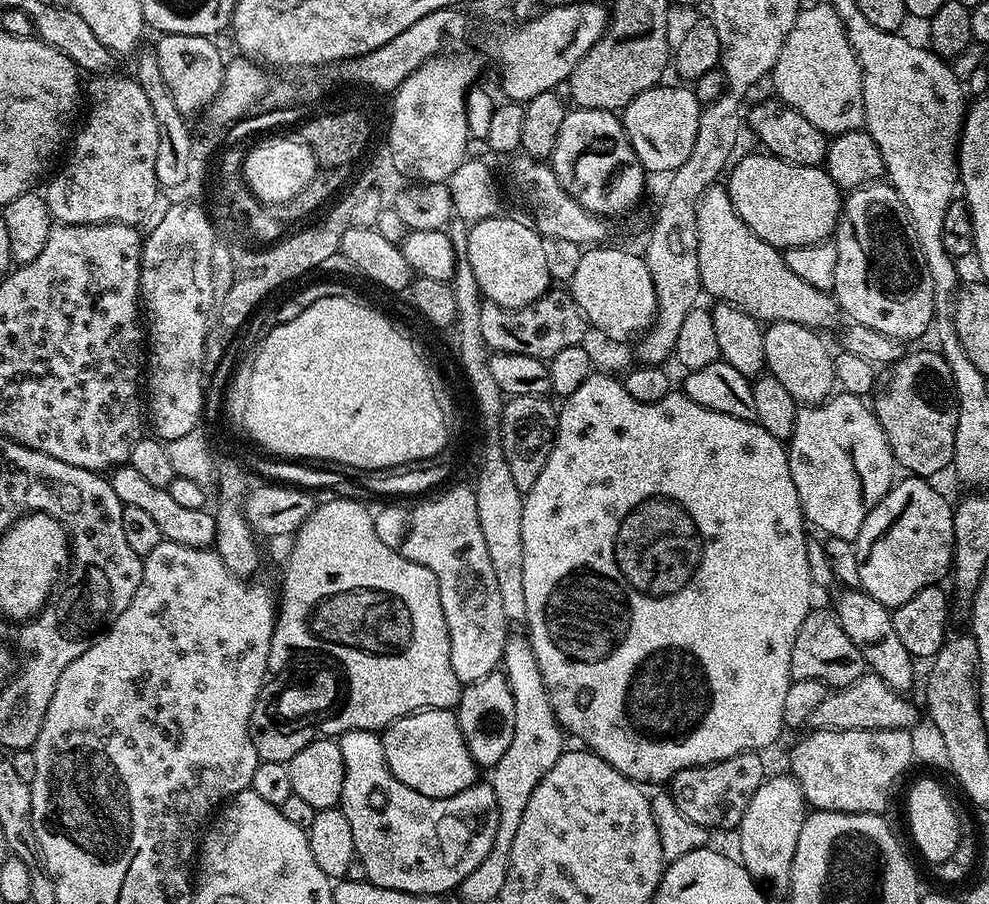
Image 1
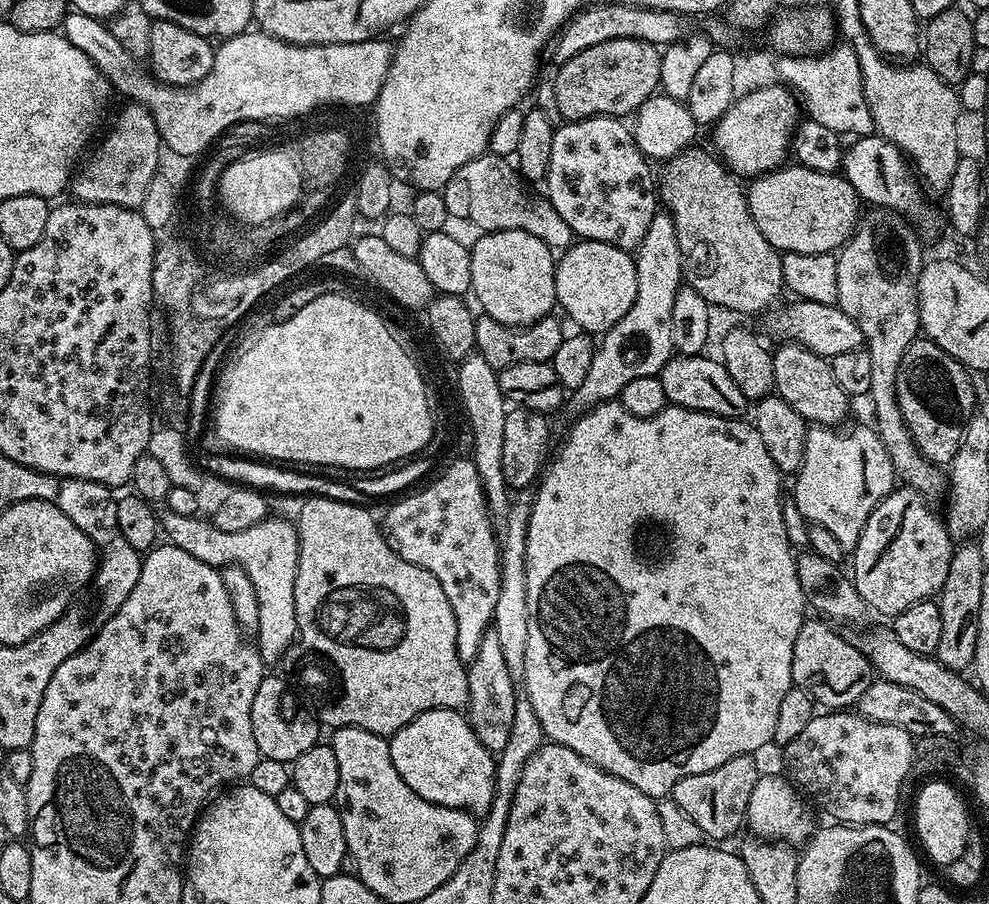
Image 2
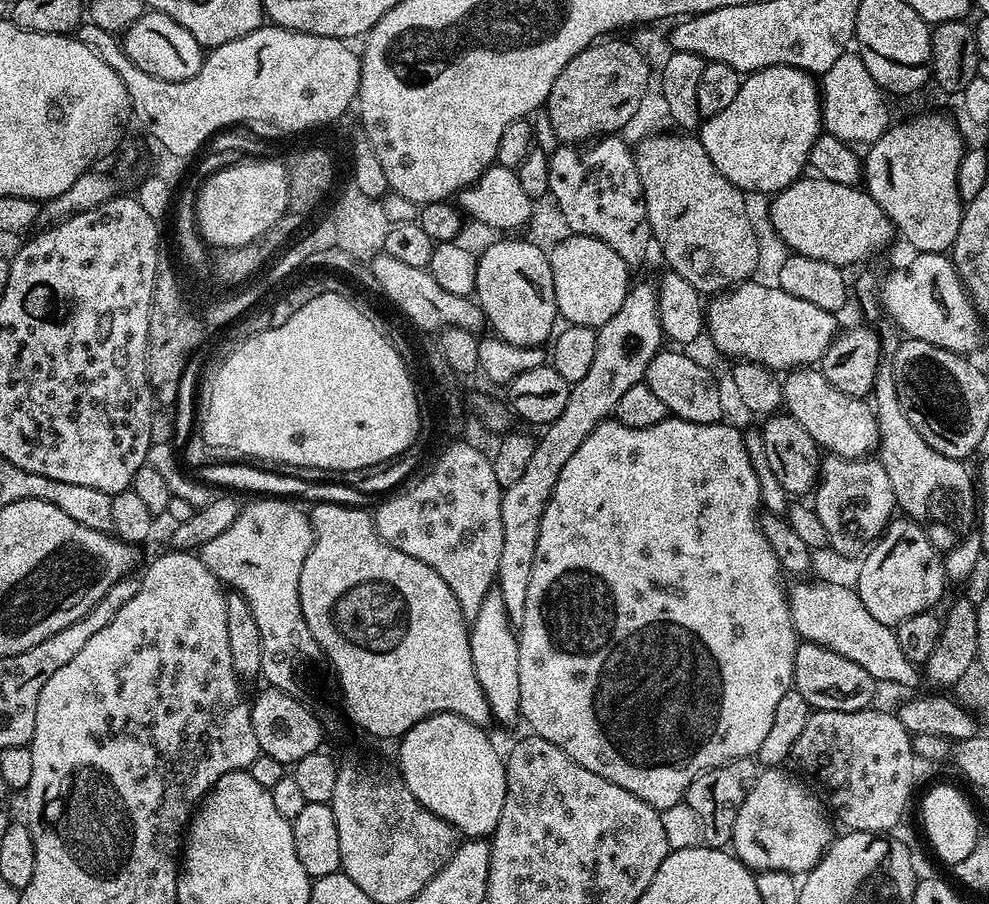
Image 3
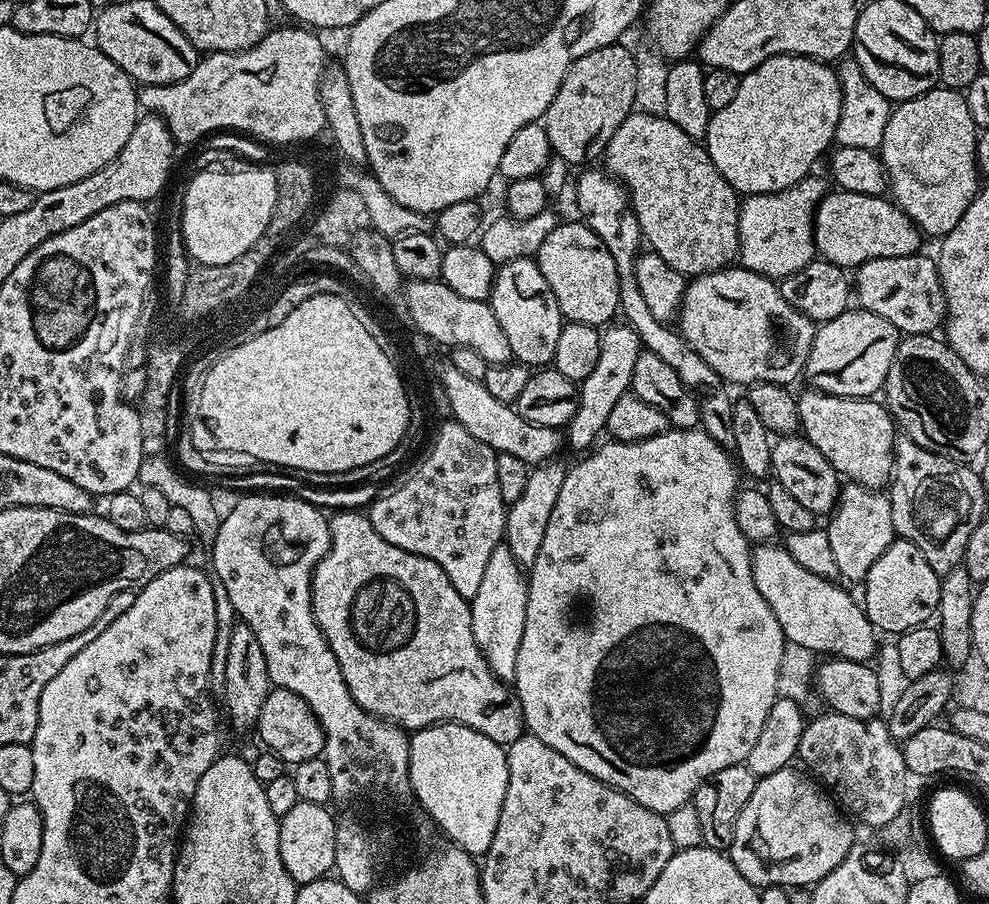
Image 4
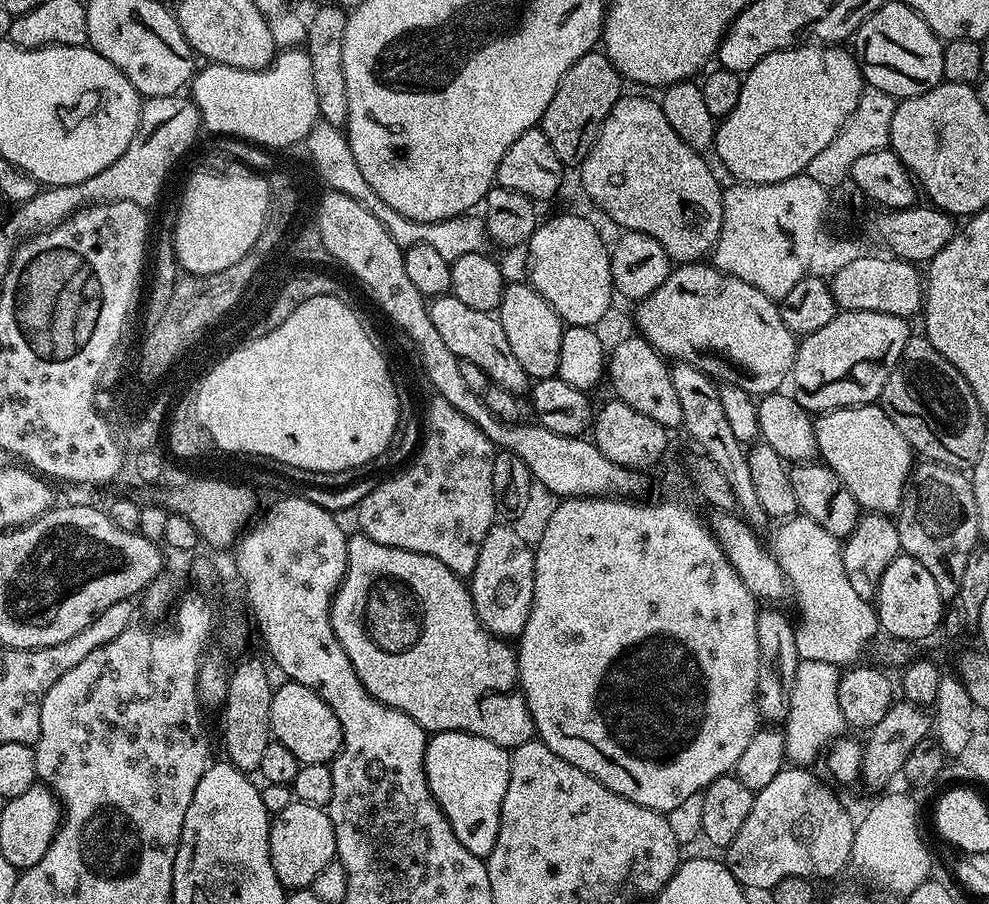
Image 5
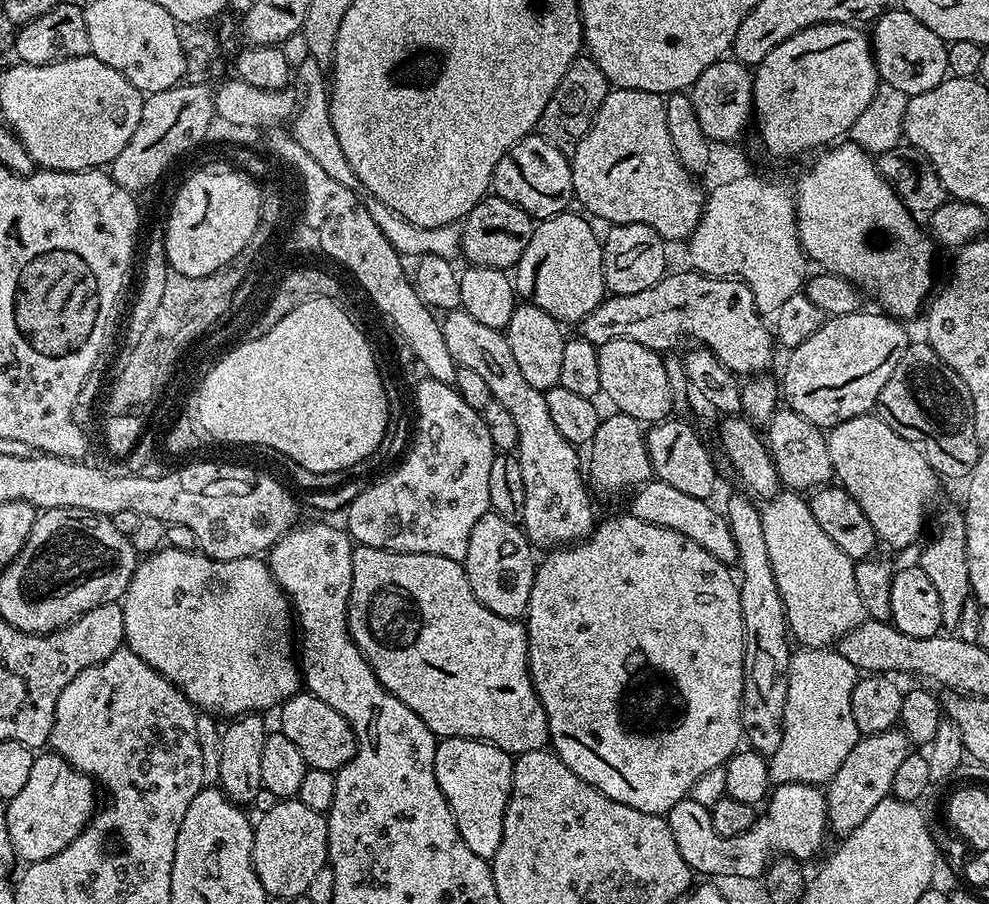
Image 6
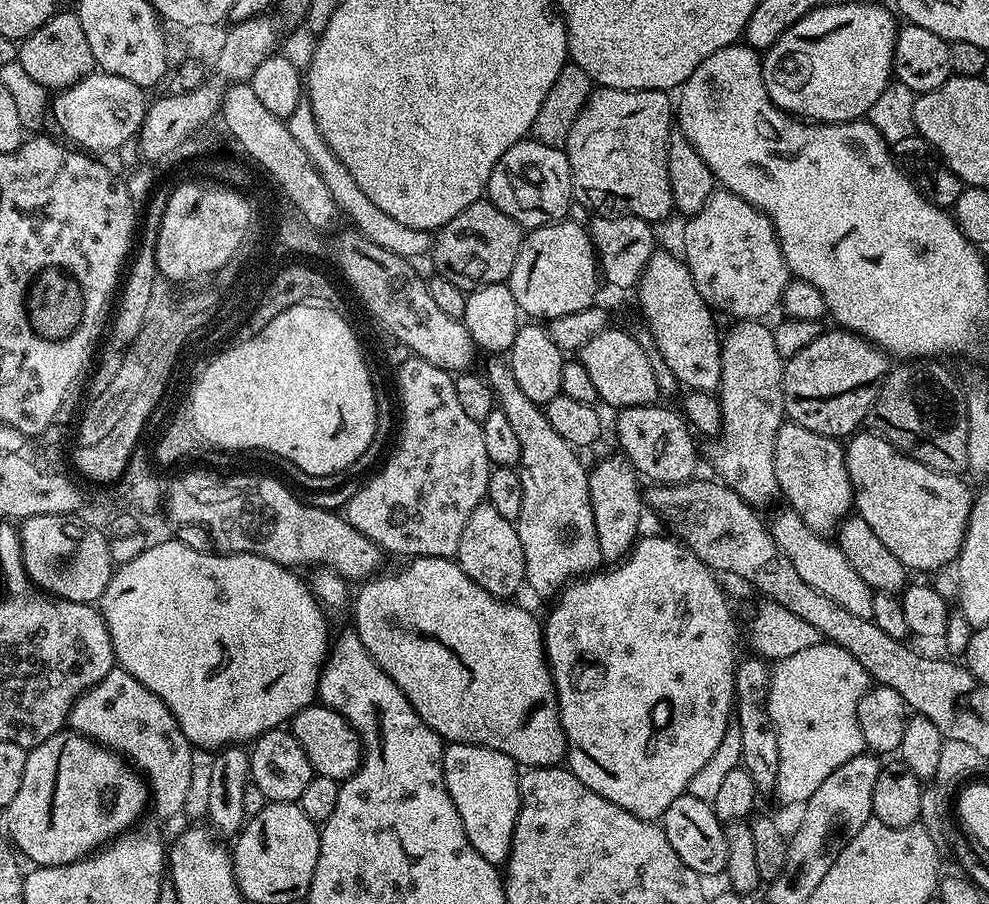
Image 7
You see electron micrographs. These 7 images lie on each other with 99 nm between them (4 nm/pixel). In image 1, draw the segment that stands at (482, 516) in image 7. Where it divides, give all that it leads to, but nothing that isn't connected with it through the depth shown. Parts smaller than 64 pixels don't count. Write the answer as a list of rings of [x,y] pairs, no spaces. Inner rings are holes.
[[[494,671],[486,678],[478,678],[478,682],[463,685],[454,711],[472,761],[481,769],[492,769],[498,758],[506,754],[510,738],[514,738],[514,698],[503,671]]]

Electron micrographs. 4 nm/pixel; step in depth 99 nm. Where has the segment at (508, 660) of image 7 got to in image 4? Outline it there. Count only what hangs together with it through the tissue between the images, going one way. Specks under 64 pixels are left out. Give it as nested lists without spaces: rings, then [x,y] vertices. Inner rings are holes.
[[[360,510],[337,511],[331,517],[328,529],[332,539],[328,553],[316,563],[316,569],[312,575],[312,609],[330,650],[334,650],[334,658],[338,658],[342,678],[346,682],[354,702],[358,702],[358,706],[362,706],[362,710],[380,716],[383,720],[391,720],[393,724],[398,724],[405,730],[428,728],[432,724],[461,724],[470,726],[470,730],[478,730],[478,734],[486,734],[486,738],[505,746],[525,735],[526,729],[520,700],[505,681],[499,680],[492,673],[486,658],[478,650],[478,642],[474,642],[474,630],[470,626],[471,603],[464,600],[462,594],[458,594],[458,590],[454,590],[454,582],[450,582],[450,578],[446,578],[442,566],[438,566],[438,562],[430,562],[430,558],[410,554],[398,546],[390,546],[390,542],[386,542],[386,538],[382,538],[382,534],[378,534],[378,530],[374,530],[367,515]]]

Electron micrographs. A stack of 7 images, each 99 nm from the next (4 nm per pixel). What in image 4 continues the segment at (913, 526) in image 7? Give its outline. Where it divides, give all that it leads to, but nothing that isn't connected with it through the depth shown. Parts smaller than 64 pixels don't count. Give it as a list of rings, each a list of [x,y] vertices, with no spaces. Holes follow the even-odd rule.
[[[815,390],[807,391],[799,393],[796,402],[802,435],[826,454],[826,462],[845,481],[883,489],[892,479],[892,451],[898,435],[898,425],[891,412],[876,398],[826,396]]]

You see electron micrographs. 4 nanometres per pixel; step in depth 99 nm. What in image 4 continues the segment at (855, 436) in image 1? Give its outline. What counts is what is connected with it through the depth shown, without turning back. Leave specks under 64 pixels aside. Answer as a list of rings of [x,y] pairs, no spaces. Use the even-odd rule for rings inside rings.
[[[848,482],[841,487],[840,499],[832,509],[828,522],[826,531],[830,538],[830,551],[834,554],[834,566],[841,581],[864,581],[870,566],[882,558],[886,546],[890,546],[896,536],[887,495],[861,484]]]

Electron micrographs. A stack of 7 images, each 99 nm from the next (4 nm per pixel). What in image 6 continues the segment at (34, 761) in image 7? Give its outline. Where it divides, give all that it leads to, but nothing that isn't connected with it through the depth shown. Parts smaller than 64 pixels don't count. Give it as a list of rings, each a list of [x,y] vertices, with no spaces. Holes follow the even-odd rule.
[[[48,750],[36,756],[34,766],[30,766],[30,778],[14,798],[7,801],[6,822],[10,830],[12,851],[24,862],[33,864],[46,858],[54,858],[92,821],[97,811],[96,788],[91,776],[79,772],[70,762],[66,762],[55,752]]]

